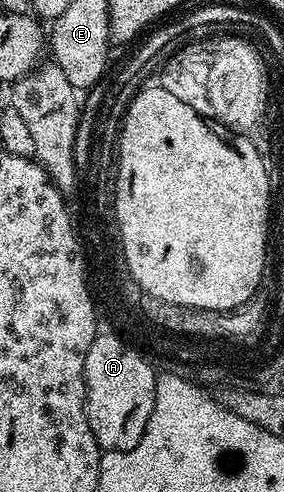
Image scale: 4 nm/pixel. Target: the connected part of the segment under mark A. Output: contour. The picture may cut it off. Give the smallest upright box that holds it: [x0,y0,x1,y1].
[83,334,156,452]

